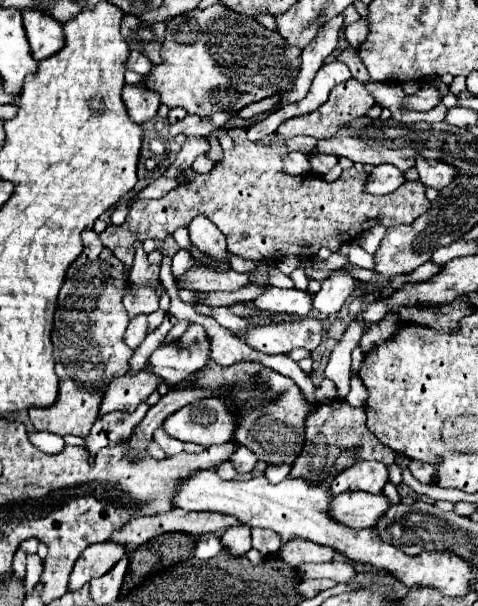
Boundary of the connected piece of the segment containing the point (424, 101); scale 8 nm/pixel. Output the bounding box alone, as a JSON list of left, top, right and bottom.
[400,86,440,112]

